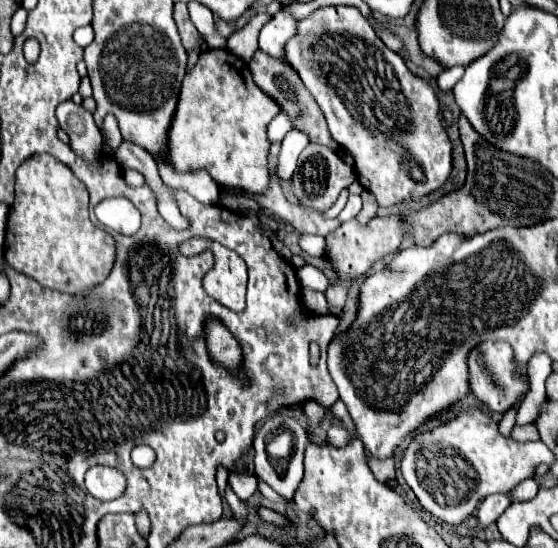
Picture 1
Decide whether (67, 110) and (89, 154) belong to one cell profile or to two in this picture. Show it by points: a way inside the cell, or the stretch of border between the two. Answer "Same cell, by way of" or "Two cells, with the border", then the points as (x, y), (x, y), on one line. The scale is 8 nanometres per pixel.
Same cell, by way of (77, 111), (91, 128)

